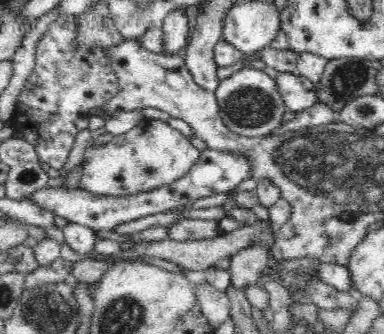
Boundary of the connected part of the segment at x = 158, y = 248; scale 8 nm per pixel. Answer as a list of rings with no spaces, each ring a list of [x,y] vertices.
[[[257,221],[253,225],[242,226],[239,229],[223,233],[221,236],[213,239],[179,242],[174,241],[170,237],[166,237],[163,241],[137,242],[133,247],[129,247],[127,251],[133,251],[140,256],[156,257],[168,262],[175,262],[179,266],[184,267],[184,269],[199,271],[213,267],[220,259],[233,257],[237,253],[247,250],[252,246],[257,246],[258,244],[265,246],[267,253],[270,253],[276,243],[276,232],[271,226],[271,223],[263,224],[263,222]]]

